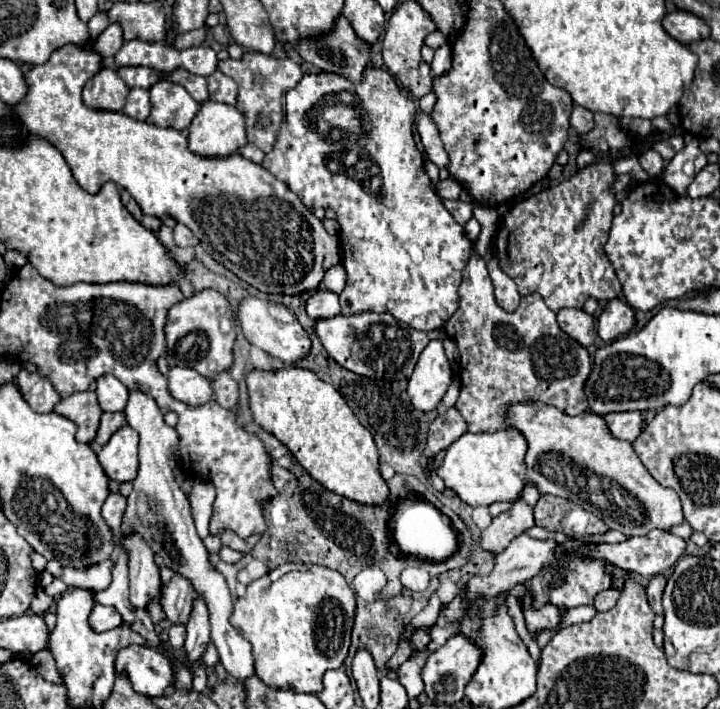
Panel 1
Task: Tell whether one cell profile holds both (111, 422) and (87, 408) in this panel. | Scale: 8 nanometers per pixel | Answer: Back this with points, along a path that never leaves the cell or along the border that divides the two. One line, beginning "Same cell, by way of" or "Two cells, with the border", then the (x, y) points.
Two cells, with the border (93, 445), (94, 439), (96, 439), (96, 435), (98, 434), (98, 429), (100, 428), (100, 419), (102, 418), (103, 412)

